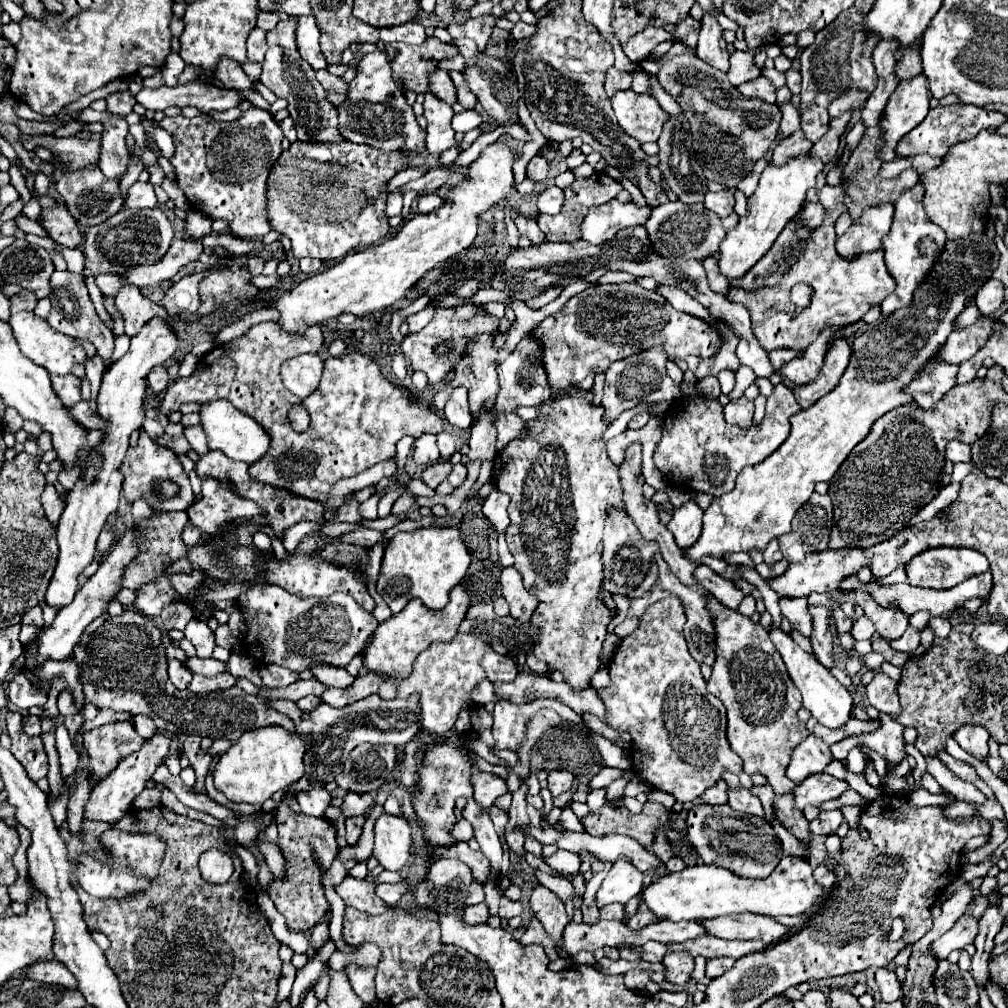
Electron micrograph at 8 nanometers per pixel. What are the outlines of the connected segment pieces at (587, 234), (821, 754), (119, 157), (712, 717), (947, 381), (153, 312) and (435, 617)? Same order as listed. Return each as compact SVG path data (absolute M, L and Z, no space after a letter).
M610 200L602 206L594 206L590 208L588 216L582 222L582 240L590 244L602 244L624 228L646 224L650 212L652 212L650 206L640 208L634 202L622 204L618 200Z
M810 734L806 740L802 740L794 748L790 764L786 768L786 776L792 782L798 784L806 776L810 776L814 772L822 772L828 766L830 760L832 760L830 748L820 738L816 738L814 734Z
M110 116L102 122L102 126L104 126L100 140L102 154L98 158L98 168L108 178L122 178L128 166L128 148L126 148L128 124L118 116Z
M674 596L670 598L664 598L664 600L658 600L656 604L652 604L642 616L640 616L640 626L630 634L626 636L622 642L620 642L620 648L614 650L614 656L608 664L608 674L610 674L610 684L606 688L600 688L598 690L598 696L600 700L604 702L606 706L606 724L618 732L628 732L632 736L632 772L648 782L652 788L656 790L662 790L662 792L668 792L672 794L678 802L690 802L694 798L698 798L706 788L714 786L716 780L720 778L720 774L724 770L730 770L734 774L740 774L742 770L742 760L738 760L738 756L734 756L734 752L730 752L730 746L728 746L728 740L726 740L726 710L722 708L722 702L716 700L716 696L712 696L708 690L706 690L706 682L700 674L700 666L696 660L692 660L690 652L688 652L688 644L686 644L686 638L684 638L684 622L686 622L686 614L682 610L682 602Z
M940 362L938 368L932 370L932 374L924 374L918 380L914 380L906 392L912 394L914 402L920 408L930 408L936 404L948 390L956 386L956 374L958 374L958 364L948 364Z
M126 284L118 292L118 296L116 296L116 308L124 316L126 336L130 338L136 336L146 322L150 322L152 318L156 318L156 316L168 316L168 312L164 308L160 308L154 302L150 302L148 298L144 298L140 294L140 290L134 288L132 284Z
M462 586L452 588L450 602L438 612L428 612L420 600L410 600L400 614L394 614L390 620L382 622L376 628L368 648L364 650L364 666L376 672L384 672L398 680L408 678L412 672L412 664L420 652L424 652L436 640L450 642L456 636L456 630L462 618L466 616L468 606L470 606L470 596Z

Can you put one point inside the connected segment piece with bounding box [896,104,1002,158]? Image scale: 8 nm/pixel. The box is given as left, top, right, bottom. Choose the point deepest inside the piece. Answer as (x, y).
(942, 128)

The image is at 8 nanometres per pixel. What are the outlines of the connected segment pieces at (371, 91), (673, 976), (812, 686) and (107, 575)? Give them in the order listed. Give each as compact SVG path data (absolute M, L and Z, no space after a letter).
M372 52L366 54L356 68L356 78L348 84L346 90L346 100L338 106L338 130L342 132L342 138L354 144L366 144L384 152L404 152L404 154L420 154L424 152L424 138L426 132L418 126L416 116L412 112L412 106L406 102L406 96L402 92L402 88L396 86L396 82L392 80L392 72L390 72L390 64L386 60L384 52Z
M668 952L662 960L664 964L664 978L666 982L674 984L674 986L682 986L686 984L686 980L690 978L692 970L694 970L694 958L686 952Z
M770 626L770 640L774 644L774 648L780 652L786 670L792 678L792 682L798 686L798 690L802 692L802 706L806 710L810 710L810 714L824 724L826 728L840 728L842 724L846 724L852 718L852 696L846 694L846 688L830 674L828 668L824 668L812 654L804 652L792 638L790 634L784 634L780 628Z
M128 530L124 534L124 540L120 540L120 544L112 546L110 556L106 558L104 564L100 564L98 572L86 580L86 584L76 592L74 600L64 606L52 624L48 624L46 628L42 628L36 636L34 636L34 644L36 644L36 666L42 666L46 660L66 660L68 656L72 656L74 646L80 642L80 636L84 632L84 628L102 614L102 610L108 606L108 600L116 598L116 592L120 590L120 580L122 580L122 570L126 564L130 564L134 560L134 556L138 554L136 548L136 536L134 530Z

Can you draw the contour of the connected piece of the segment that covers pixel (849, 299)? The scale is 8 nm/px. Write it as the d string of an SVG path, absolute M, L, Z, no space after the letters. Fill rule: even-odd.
M824 186L818 192L818 204L822 204L826 210L824 222L812 232L810 240L800 248L798 260L790 266L790 270L782 276L782 280L776 286L764 286L756 290L744 290L732 286L727 295L730 300L742 302L748 308L754 336L758 338L760 346L766 352L776 348L804 350L808 344L816 340L816 336L824 328L842 324L846 326L862 320L862 316L870 310L872 304L880 304L894 290L894 278L886 268L882 248L854 258L838 256L834 248L836 238L834 222L842 212L846 212L846 206L842 204L842 188ZM798 282L810 284L814 288L812 302L802 312L796 312L796 306L788 298L790 288Z

